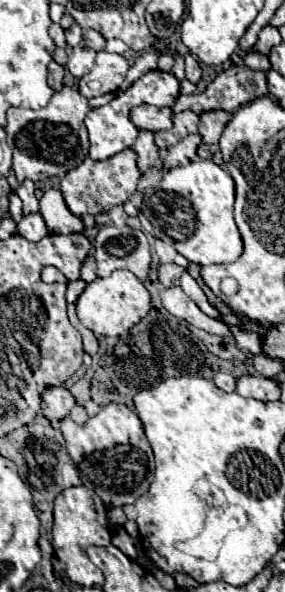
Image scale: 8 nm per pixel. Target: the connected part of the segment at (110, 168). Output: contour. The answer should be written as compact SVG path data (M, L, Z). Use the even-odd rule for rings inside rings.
M124 149L104 161L94 161L86 157L78 167L74 167L64 175L64 179L60 181L60 187L66 199L66 205L74 215L86 215L86 213L98 215L98 213L110 211L116 205L126 203L130 195L136 191L140 175L142 173L136 167L136 153L132 149Z

